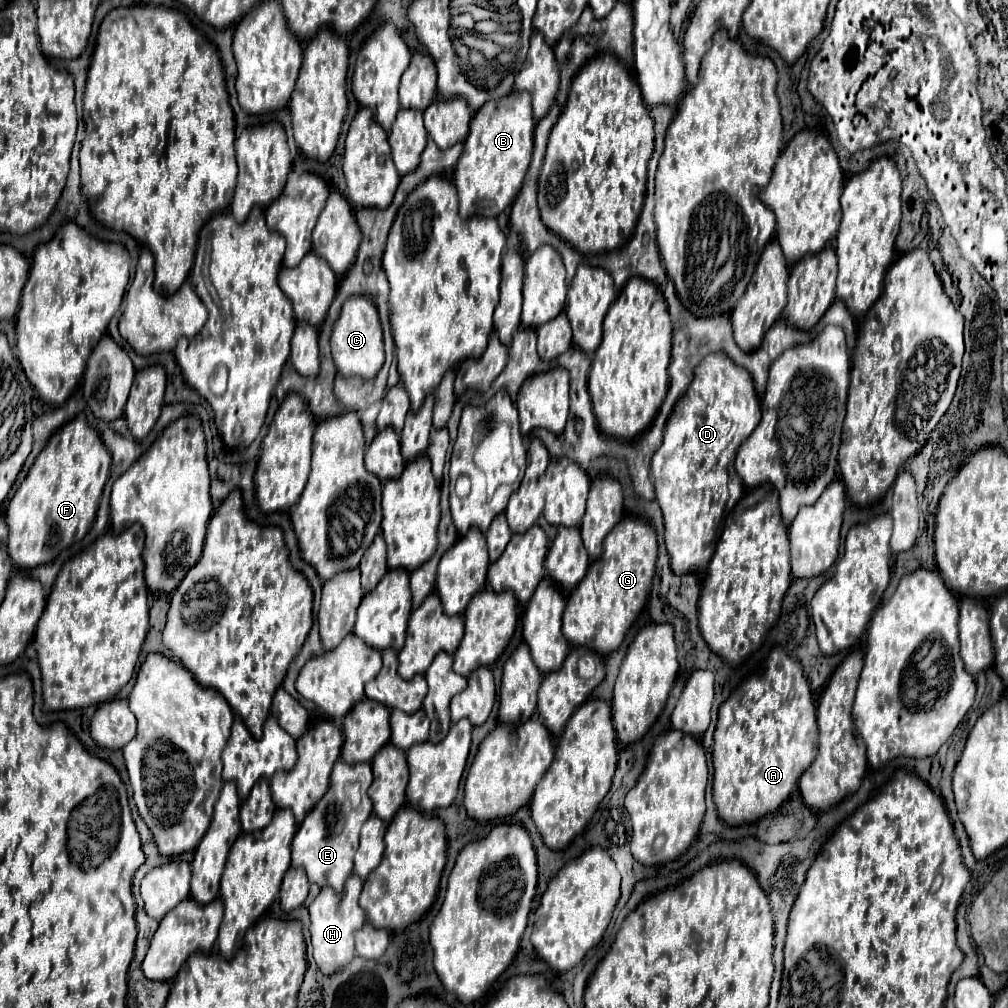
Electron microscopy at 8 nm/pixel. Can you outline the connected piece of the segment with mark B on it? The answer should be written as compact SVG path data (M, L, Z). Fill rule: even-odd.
M526 91L488 101L472 117L464 151L454 169L454 185L458 189L462 217L498 217L516 199L532 159L534 125L530 93Z

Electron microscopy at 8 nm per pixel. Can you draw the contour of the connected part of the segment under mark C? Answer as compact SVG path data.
M366 295L352 297L350 301L346 301L346 305L342 305L342 313L334 323L330 335L330 349L340 377L360 377L360 379L376 377L384 361L384 341L382 341L380 313L372 297Z

